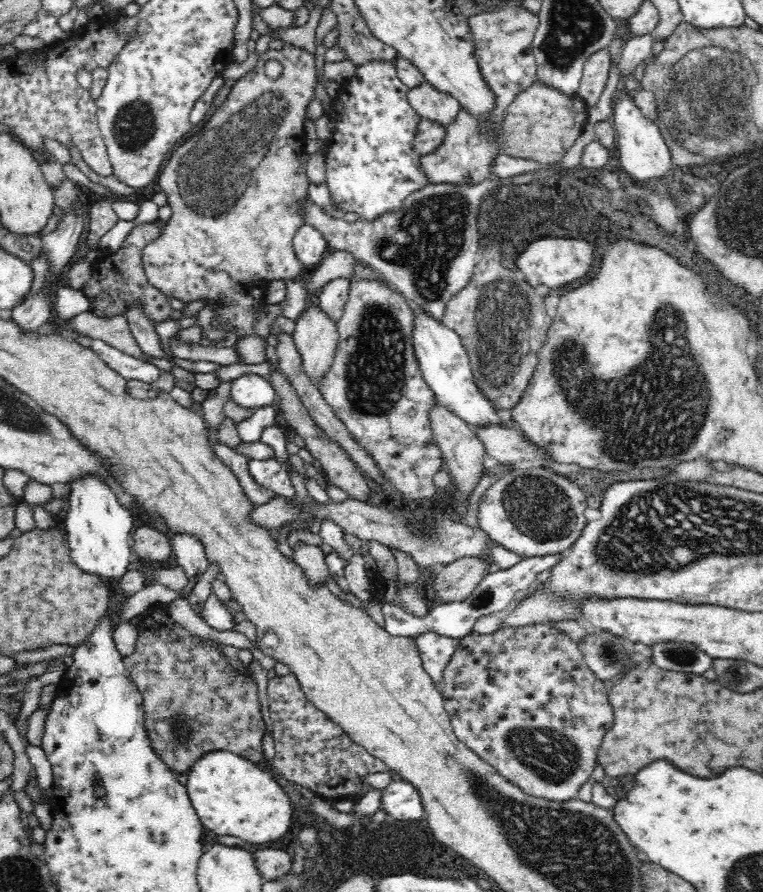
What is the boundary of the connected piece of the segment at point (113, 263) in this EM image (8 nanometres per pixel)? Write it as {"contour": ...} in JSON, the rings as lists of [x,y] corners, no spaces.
{"contour":[[[159,218],[151,223],[140,223],[131,230],[123,245],[115,253],[105,252],[105,257],[92,265],[90,279],[81,288],[92,303],[91,314],[101,318],[124,316],[134,302],[141,302],[145,314],[152,322],[168,324],[174,312],[174,309],[170,307],[170,298],[150,284],[142,264],[144,247],[160,237],[164,225],[165,222]]]}

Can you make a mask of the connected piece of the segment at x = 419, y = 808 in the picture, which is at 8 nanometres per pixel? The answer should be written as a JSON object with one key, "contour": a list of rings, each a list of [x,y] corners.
{"contour":[[[395,777],[382,792],[379,807],[388,814],[389,820],[418,820],[424,816],[421,795],[408,781]]]}

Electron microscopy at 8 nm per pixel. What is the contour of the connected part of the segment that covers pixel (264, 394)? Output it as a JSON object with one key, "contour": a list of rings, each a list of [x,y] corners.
{"contour":[[[244,374],[232,380],[230,389],[231,400],[242,408],[258,410],[262,406],[275,404],[275,390],[263,376]]]}

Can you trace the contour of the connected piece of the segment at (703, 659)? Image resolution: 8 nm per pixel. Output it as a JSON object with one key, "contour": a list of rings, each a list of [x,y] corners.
{"contour":[[[656,642],[651,662],[658,668],[702,676],[716,660],[691,642]]]}

